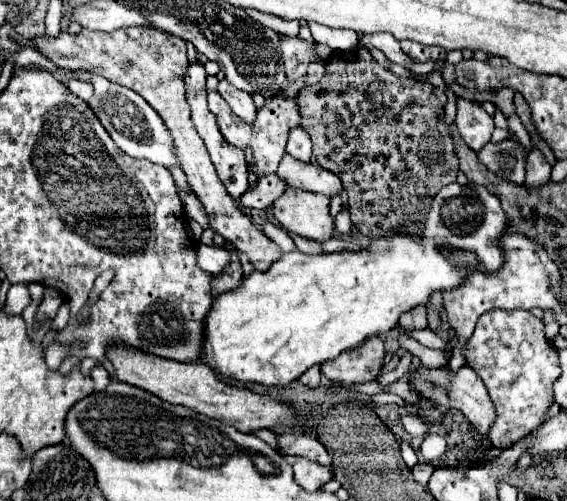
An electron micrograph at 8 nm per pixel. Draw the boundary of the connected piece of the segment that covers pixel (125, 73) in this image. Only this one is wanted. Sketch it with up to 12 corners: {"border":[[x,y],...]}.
{"border":[[154,28],[34,38],[56,66],[138,92],[174,136],[214,232],[254,270],[282,256],[192,126],[186,42]]}

